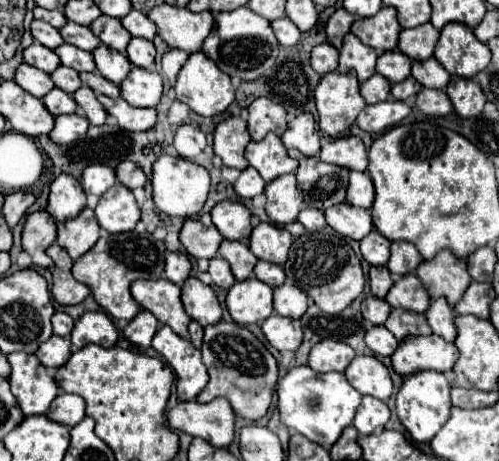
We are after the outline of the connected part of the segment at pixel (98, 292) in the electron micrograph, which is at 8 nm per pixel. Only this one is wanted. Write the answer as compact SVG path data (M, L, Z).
M118 233L118 235L102 235L96 245L84 253L78 261L74 261L72 275L92 289L92 297L96 303L114 319L130 321L140 313L140 305L132 298L130 283L136 279L160 279L166 263L166 245L164 241L154 239L150 233Z

